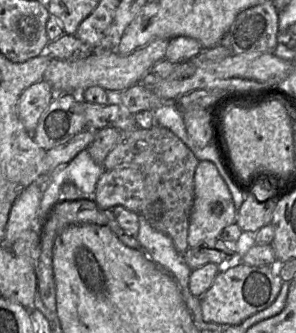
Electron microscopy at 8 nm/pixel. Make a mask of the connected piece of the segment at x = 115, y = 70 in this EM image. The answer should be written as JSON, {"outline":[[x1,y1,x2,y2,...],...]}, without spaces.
{"outline":[[166,39,154,40,129,55,90,53,73,61,52,58,44,72,43,80,50,84,56,94,79,94,91,86,99,86,112,92,123,92,129,87,140,83,150,69,158,61,165,58,169,41]]}

